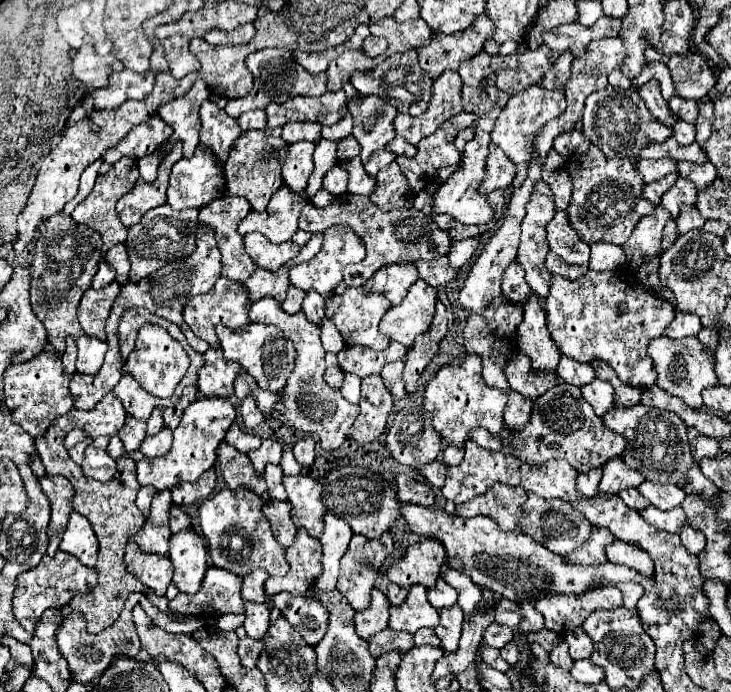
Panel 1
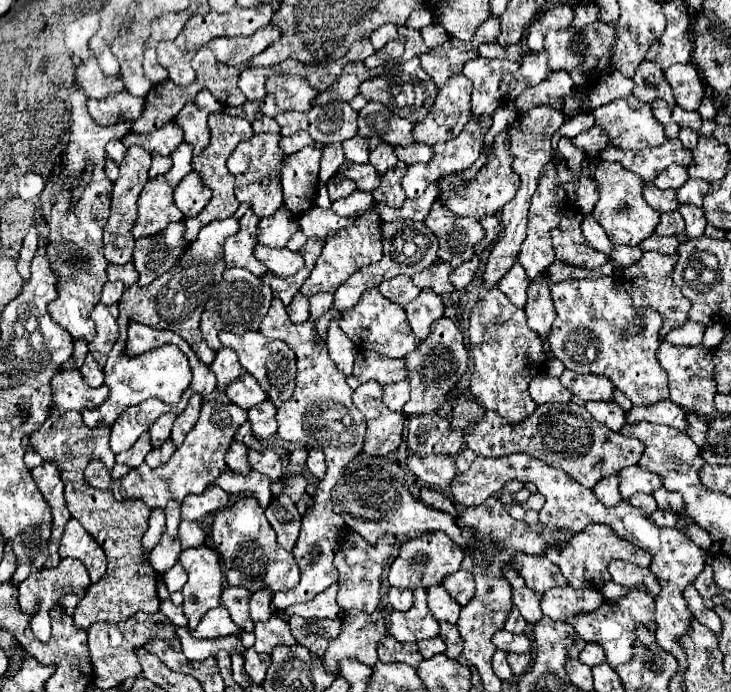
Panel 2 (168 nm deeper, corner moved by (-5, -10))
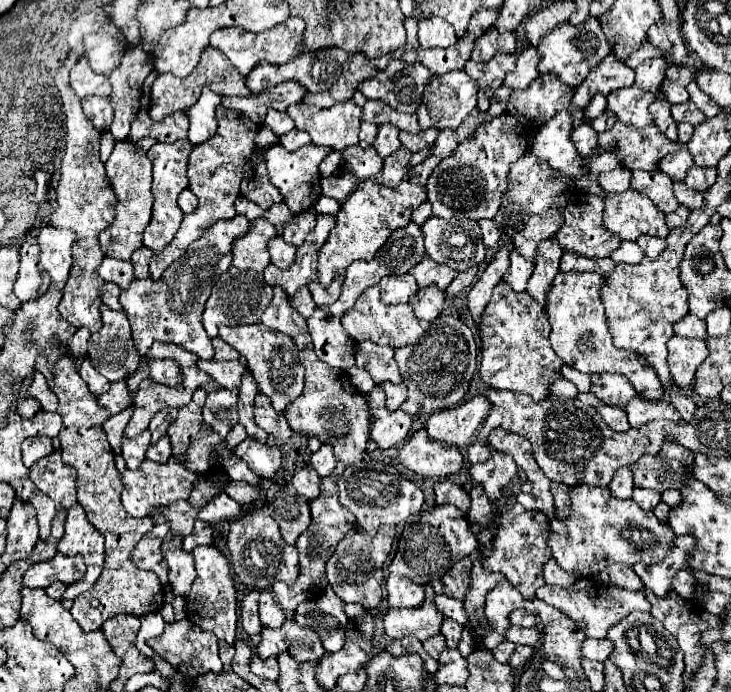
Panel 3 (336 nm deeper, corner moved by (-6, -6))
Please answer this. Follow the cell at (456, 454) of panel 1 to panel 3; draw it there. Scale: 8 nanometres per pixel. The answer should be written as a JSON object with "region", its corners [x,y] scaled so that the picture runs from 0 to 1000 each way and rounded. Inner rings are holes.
{"region":[[[648,639],[648,642],[637,650],[637,659],[640,659],[640,665],[643,665],[646,671],[651,671],[651,668],[668,665],[668,662],[673,659],[673,650],[665,647],[659,639]]]}

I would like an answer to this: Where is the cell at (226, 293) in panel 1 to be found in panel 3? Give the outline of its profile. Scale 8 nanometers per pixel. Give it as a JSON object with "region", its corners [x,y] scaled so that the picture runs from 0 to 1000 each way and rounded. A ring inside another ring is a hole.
{"region":[[[315,384],[315,390],[306,393],[301,399],[301,405],[293,410],[290,425],[282,436],[282,445],[279,445],[279,454],[276,454],[279,474],[282,474],[287,488],[295,488],[301,468],[328,471],[328,468],[356,465],[356,457],[364,448],[364,442],[369,439],[369,434],[372,434],[372,413],[367,413],[361,408],[358,396]]]}

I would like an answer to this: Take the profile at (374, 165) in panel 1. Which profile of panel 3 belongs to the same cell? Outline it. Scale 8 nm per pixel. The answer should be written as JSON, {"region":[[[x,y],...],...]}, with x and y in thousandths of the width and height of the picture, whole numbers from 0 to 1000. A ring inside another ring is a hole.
{"region":[[[534,176],[517,182],[517,197],[514,197],[514,202],[512,202],[512,214],[517,217],[517,223],[520,223],[523,228],[539,223],[539,220],[550,211],[547,202],[544,202],[544,191],[547,191],[547,188],[544,188],[539,179],[534,179]]]}

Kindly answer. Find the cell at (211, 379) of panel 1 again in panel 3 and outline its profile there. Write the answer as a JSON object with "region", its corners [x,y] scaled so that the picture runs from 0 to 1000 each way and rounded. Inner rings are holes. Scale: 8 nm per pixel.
{"region":[[[290,488],[290,497],[295,506],[293,512],[295,520],[326,520],[328,517],[328,512],[315,497],[309,497],[304,488]]]}

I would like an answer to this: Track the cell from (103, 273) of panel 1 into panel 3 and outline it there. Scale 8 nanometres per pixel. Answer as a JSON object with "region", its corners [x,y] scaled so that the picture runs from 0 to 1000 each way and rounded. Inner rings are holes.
{"region":[[[145,410],[145,416],[142,416],[142,425],[140,425],[140,434],[142,434],[142,439],[148,442],[148,445],[153,445],[153,448],[164,448],[167,442],[164,442],[164,436],[161,436],[161,425],[164,425],[164,416],[159,413],[159,410]]]}

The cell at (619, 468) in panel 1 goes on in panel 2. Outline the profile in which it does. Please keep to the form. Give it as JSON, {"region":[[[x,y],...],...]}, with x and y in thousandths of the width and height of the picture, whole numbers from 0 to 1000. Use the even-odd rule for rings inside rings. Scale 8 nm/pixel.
{"region":[[[874,673],[852,676],[844,688],[847,688],[847,711],[852,723],[860,723],[871,711],[891,714],[899,705],[904,705],[904,691],[899,691],[893,682],[880,679]]]}

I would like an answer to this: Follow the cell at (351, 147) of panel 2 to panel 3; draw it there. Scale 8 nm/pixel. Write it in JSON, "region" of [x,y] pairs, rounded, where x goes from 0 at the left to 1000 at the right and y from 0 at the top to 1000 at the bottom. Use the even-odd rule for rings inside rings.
{"region":[[[495,176],[495,182],[492,182],[492,211],[495,214],[503,214],[512,208],[514,188],[517,188],[517,182],[512,182],[506,176]]]}

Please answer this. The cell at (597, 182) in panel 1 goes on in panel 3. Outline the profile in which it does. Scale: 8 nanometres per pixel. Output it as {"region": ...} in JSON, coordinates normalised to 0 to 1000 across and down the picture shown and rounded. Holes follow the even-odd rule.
{"region":[[[865,272],[851,280],[829,283],[826,321],[829,329],[851,347],[870,347],[876,338],[911,344],[917,335],[911,327],[911,312],[900,306],[884,283],[867,277]]]}

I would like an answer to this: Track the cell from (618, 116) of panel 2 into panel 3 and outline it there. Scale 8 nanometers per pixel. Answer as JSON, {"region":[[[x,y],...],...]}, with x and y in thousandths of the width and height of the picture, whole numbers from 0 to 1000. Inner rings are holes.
{"region":[[[851,127],[832,139],[832,156],[851,173],[867,185],[881,185],[892,179],[892,168],[886,162],[889,147],[895,147],[892,133],[878,133],[876,127]]]}

